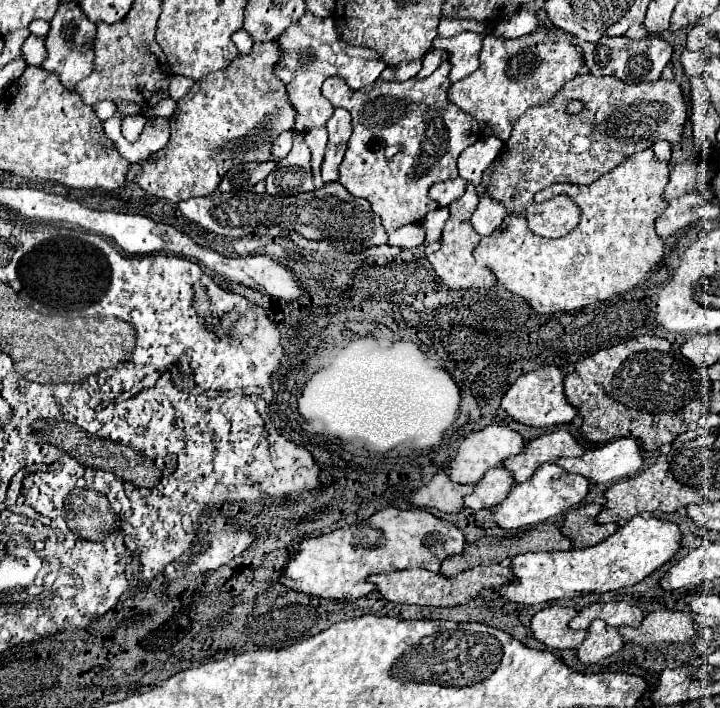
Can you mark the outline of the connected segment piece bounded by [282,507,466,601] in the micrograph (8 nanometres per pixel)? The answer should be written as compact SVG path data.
M382 509L360 525L336 529L328 535L318 535L302 541L300 553L288 563L282 583L294 591L324 599L360 599L374 591L368 583L372 573L390 573L396 569L422 567L440 571L440 565L450 555L466 551L464 533L450 521L438 519L424 509Z

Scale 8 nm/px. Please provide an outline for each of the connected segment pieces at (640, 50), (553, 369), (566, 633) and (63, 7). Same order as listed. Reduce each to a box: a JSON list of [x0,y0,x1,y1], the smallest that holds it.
[[576,35,672,83],[502,365,578,427],[532,605,586,649],[42,1,96,89]]

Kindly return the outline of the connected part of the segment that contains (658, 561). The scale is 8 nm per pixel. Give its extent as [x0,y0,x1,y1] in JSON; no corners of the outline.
[500,517,682,605]

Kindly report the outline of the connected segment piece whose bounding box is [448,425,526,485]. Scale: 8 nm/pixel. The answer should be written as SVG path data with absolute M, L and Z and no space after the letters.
M488 425L484 427L482 431L476 431L472 435L468 435L460 447L458 447L458 455L456 459L452 459L450 463L450 479L454 479L456 483L462 483L462 485L474 485L474 483L480 483L480 479L484 477L484 473L488 469L494 469L494 467L500 467L508 457L512 455L518 455L520 451L524 451L526 447L526 441L520 433L504 427L504 425Z

